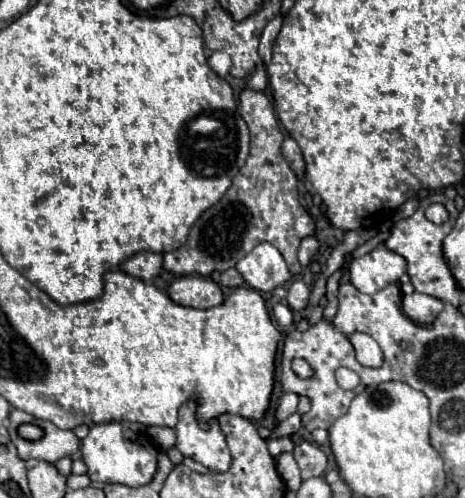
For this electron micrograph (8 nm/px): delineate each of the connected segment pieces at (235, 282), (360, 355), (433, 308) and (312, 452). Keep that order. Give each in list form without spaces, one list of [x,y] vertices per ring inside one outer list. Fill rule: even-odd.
[[[227,269],[227,271],[221,273],[221,285],[223,287],[229,287],[229,289],[241,287],[243,285],[243,277],[239,275],[237,269]]]
[[[353,333],[349,337],[349,341],[351,341],[357,361],[361,365],[365,365],[365,367],[381,367],[383,365],[383,353],[373,337],[369,337],[367,333]]]
[[[413,293],[413,295],[405,295],[403,297],[403,305],[401,305],[403,313],[421,325],[429,325],[443,309],[443,301],[425,293]]]
[[[303,441],[299,445],[295,445],[293,449],[293,457],[301,469],[301,479],[309,479],[309,477],[321,477],[325,473],[327,467],[327,457],[325,453],[319,449],[319,445]]]

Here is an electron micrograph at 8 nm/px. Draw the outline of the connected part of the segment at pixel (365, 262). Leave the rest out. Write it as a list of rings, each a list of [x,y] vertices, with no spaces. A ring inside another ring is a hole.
[[[377,247],[371,253],[353,259],[349,267],[351,283],[361,291],[361,293],[377,293],[379,289],[387,287],[389,283],[397,283],[399,277],[405,273],[407,261],[385,249]]]

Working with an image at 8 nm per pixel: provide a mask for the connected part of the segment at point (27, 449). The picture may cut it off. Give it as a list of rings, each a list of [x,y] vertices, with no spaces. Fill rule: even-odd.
[[[11,409],[9,413],[9,439],[11,443],[17,447],[17,455],[19,459],[27,461],[27,459],[41,459],[47,463],[55,463],[63,457],[73,457],[79,453],[79,439],[73,435],[73,431],[63,431],[59,427],[55,427],[51,421],[41,421],[35,419],[33,415],[19,411],[19,409]],[[21,423],[33,423],[37,427],[43,429],[43,437],[39,441],[27,441],[17,433],[17,427]]]

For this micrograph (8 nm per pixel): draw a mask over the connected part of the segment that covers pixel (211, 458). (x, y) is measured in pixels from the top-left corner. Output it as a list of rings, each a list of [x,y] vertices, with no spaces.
[[[189,399],[179,409],[179,423],[175,427],[177,443],[175,447],[193,461],[211,469],[211,473],[229,469],[229,449],[225,443],[225,435],[219,429],[217,419],[209,419],[209,427],[199,427],[197,421],[197,403]]]

